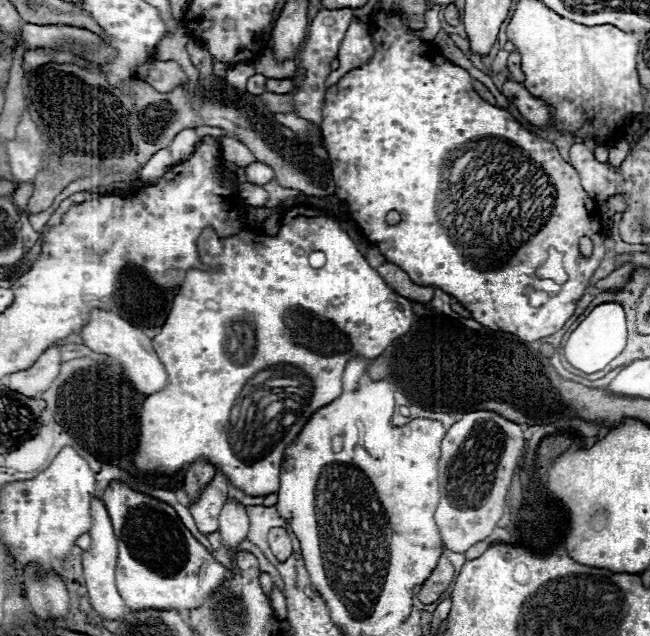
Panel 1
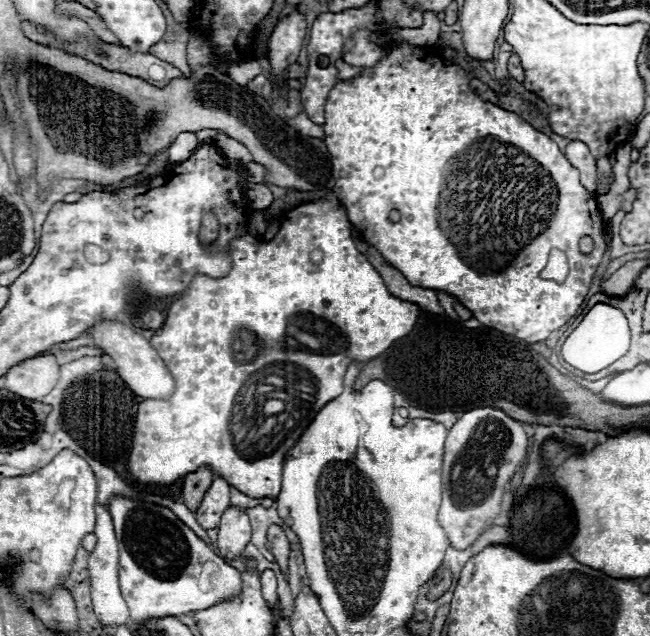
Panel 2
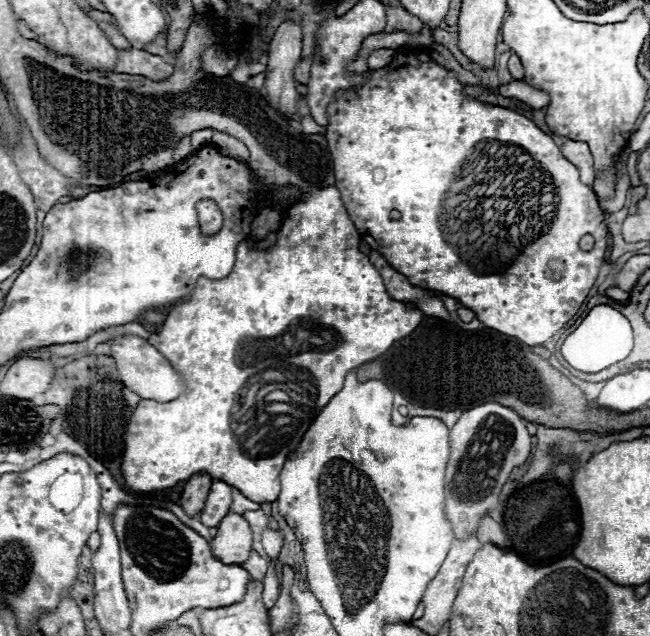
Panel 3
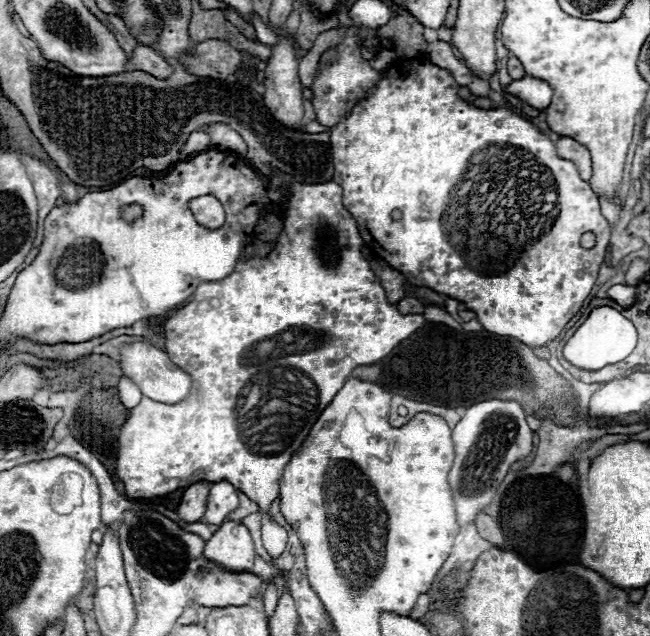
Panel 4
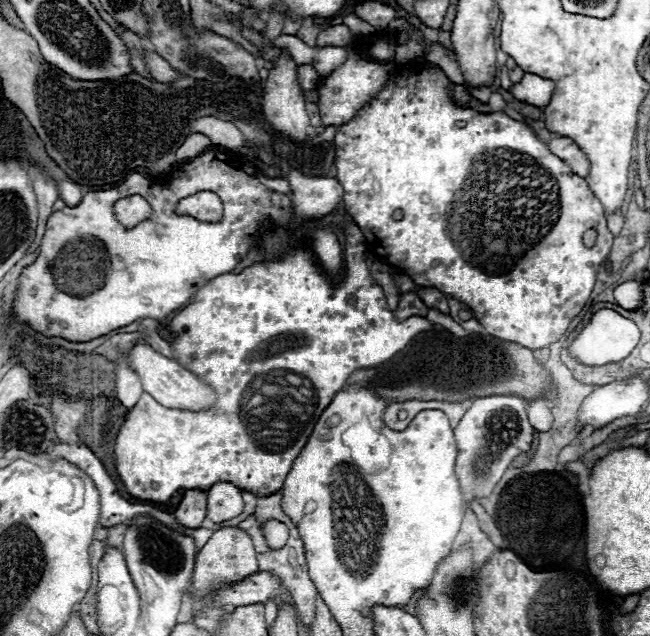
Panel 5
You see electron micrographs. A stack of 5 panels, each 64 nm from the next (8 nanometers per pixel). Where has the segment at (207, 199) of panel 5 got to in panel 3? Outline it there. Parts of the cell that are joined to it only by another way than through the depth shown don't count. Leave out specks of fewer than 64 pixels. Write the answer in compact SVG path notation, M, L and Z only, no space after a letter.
M202 200L198 206L198 218L200 218L200 228L204 236L214 236L216 234L216 221L223 219L222 213L212 200Z

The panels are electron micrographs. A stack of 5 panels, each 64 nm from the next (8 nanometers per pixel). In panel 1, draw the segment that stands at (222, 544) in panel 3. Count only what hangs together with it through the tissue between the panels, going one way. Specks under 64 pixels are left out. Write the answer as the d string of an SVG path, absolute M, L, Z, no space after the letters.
M228 500L220 512L220 534L226 546L236 548L248 536L248 516L246 508L234 500Z

